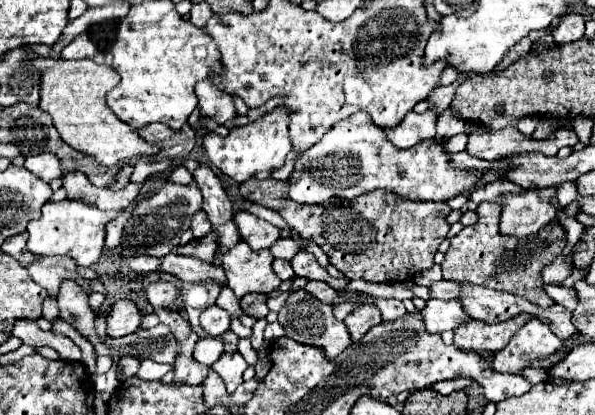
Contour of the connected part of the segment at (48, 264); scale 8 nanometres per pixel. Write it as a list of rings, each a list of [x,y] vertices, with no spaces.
[[[37,256],[37,260],[31,262],[29,268],[27,268],[29,276],[37,284],[41,284],[43,288],[47,288],[47,292],[51,296],[57,296],[59,284],[65,278],[77,280],[85,288],[85,292],[91,292],[91,288],[87,286],[87,280],[83,280],[81,276],[77,276],[75,270],[77,270],[77,264],[69,256]]]

